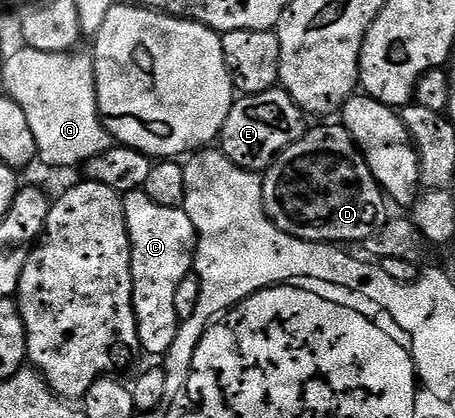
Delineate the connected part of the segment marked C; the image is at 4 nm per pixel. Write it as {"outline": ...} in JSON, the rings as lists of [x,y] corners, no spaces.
{"outline":[[[142,191],[123,197],[125,223],[131,240],[131,282],[133,307],[139,324],[139,347],[144,354],[163,359],[173,339],[177,338],[180,320],[176,312],[176,292],[185,276],[195,268],[195,228],[182,207],[161,207]]]}

